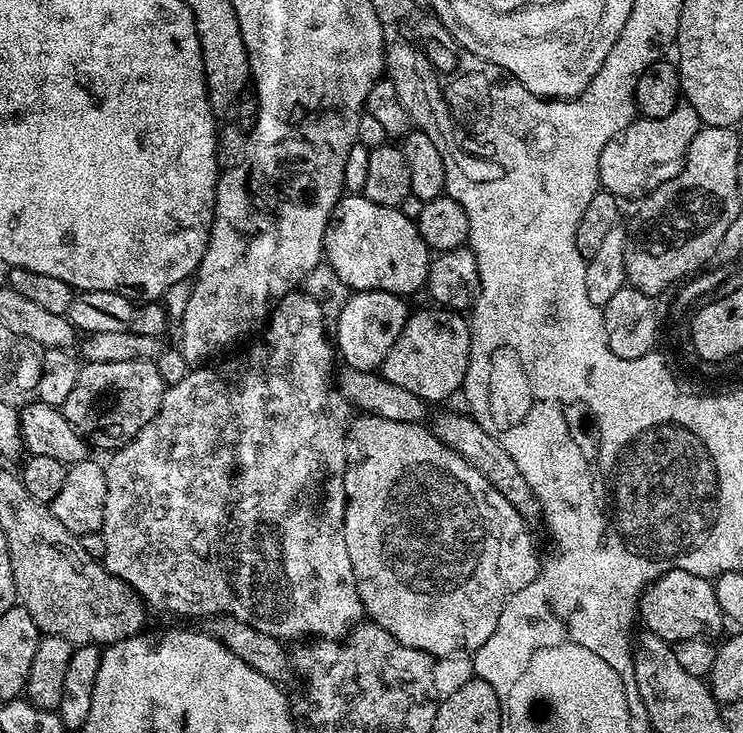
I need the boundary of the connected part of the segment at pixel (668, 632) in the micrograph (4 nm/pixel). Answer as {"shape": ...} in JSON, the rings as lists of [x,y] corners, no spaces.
{"shape":[[[670,570],[659,576],[640,595],[639,619],[644,620],[647,631],[658,634],[658,638],[675,645],[683,640],[698,640],[704,637],[716,638],[726,625],[724,611],[716,601],[716,589],[707,576],[690,574],[686,570]]]}

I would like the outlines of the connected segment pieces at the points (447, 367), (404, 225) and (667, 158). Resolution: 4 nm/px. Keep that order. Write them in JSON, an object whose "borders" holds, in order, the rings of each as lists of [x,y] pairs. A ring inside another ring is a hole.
{"borders":[[[[439,306],[413,311],[402,334],[390,346],[382,365],[382,375],[395,386],[408,390],[425,402],[444,400],[461,391],[468,373],[472,353],[472,330],[469,321],[459,312]]],[[[344,194],[336,203],[336,209],[332,211],[332,219],[328,221],[328,230],[324,232],[324,255],[326,263],[334,270],[334,274],[338,274],[341,285],[352,292],[369,292],[370,290],[378,290],[379,292],[389,292],[395,296],[411,297],[411,292],[416,292],[425,287],[428,282],[428,268],[432,265],[433,253],[426,246],[426,242],[422,238],[422,234],[418,234],[416,222],[410,218],[406,218],[406,214],[402,214],[399,208],[387,208],[386,206],[378,206],[374,202],[367,200],[362,194]]],[[[686,102],[676,104],[674,110],[670,110],[670,114],[666,114],[666,118],[654,118],[653,120],[637,118],[633,120],[630,126],[626,126],[618,135],[612,136],[610,142],[606,142],[606,146],[602,150],[602,158],[598,158],[596,177],[600,179],[601,189],[614,193],[624,202],[627,200],[639,201],[649,192],[658,190],[658,186],[670,182],[670,178],[674,178],[680,173],[686,158],[686,150],[690,150],[690,142],[694,142],[694,134],[698,134],[701,127],[694,106],[690,106]]]]}

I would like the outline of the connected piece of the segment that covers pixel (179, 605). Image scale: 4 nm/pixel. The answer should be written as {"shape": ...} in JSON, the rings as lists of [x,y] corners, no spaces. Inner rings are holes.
{"shape":[[[293,290],[293,291],[291,291],[291,292],[289,292],[289,293],[288,293],[288,295],[286,295],[286,296],[283,296],[283,297],[282,297],[282,299],[281,299],[281,300],[280,300],[280,303],[279,303],[279,304],[277,304],[277,305],[276,305],[276,307],[275,307],[275,308],[273,308],[273,309],[272,309],[272,314],[271,314],[271,317],[270,317],[270,319],[269,319],[269,320],[268,320],[268,321],[267,321],[267,324],[266,324],[266,327],[265,327],[265,328],[264,328],[264,329],[263,329],[263,332],[262,332],[262,335],[261,335],[261,336],[260,336],[260,337],[259,337],[259,339],[260,339],[260,338],[261,338],[261,340],[260,340],[260,344],[256,344],[256,345],[254,345],[254,346],[253,346],[253,348],[252,348],[252,349],[250,349],[250,350],[249,350],[249,352],[244,352],[244,353],[242,353],[242,354],[241,354],[241,356],[236,356],[236,357],[234,357],[234,358],[233,358],[233,360],[228,360],[228,361],[226,361],[226,362],[225,362],[225,364],[216,364],[216,365],[214,365],[214,366],[213,366],[213,368],[208,368],[208,367],[209,367],[209,366],[196,366],[196,367],[193,367],[193,368],[192,368],[192,369],[191,369],[191,370],[190,370],[190,371],[188,371],[188,373],[187,373],[187,374],[186,374],[186,378],[182,378],[182,382],[178,382],[178,383],[177,383],[177,384],[170,384],[170,385],[167,385],[167,387],[165,387],[165,389],[164,389],[164,397],[163,397],[163,398],[162,398],[162,406],[161,406],[161,407],[160,407],[160,409],[159,409],[159,410],[158,410],[158,414],[154,414],[154,418],[150,418],[150,422],[146,422],[146,426],[142,426],[142,430],[141,430],[141,431],[140,431],[140,433],[138,433],[138,435],[137,435],[137,436],[135,436],[135,438],[134,438],[134,439],[133,439],[133,440],[131,440],[131,441],[130,441],[130,442],[129,442],[129,444],[125,444],[125,445],[124,445],[124,447],[123,447],[123,448],[117,448],[117,449],[115,449],[115,451],[113,451],[113,452],[112,452],[112,453],[111,453],[111,456],[112,456],[112,461],[110,461],[110,462],[109,462],[109,461],[107,461],[107,464],[106,464],[106,467],[105,467],[105,469],[104,469],[104,473],[105,473],[105,474],[106,474],[106,510],[105,510],[105,511],[104,511],[104,526],[103,526],[103,529],[102,529],[102,537],[103,537],[103,536],[104,536],[104,556],[103,556],[103,555],[102,555],[102,563],[103,563],[103,565],[104,565],[104,566],[105,566],[105,568],[107,568],[107,570],[108,570],[108,572],[109,572],[109,574],[111,574],[111,575],[114,575],[114,576],[116,576],[116,577],[117,577],[117,578],[118,578],[118,579],[121,579],[121,580],[122,580],[122,582],[124,582],[124,583],[126,583],[126,584],[128,584],[128,585],[129,585],[129,587],[131,587],[131,588],[132,588],[132,589],[133,589],[133,591],[135,591],[135,592],[136,592],[136,593],[137,593],[137,595],[139,595],[139,596],[140,596],[140,599],[141,599],[141,600],[143,600],[143,601],[144,601],[144,603],[145,603],[145,604],[146,604],[146,605],[147,605],[147,607],[148,607],[148,608],[149,608],[149,609],[152,609],[152,610],[154,610],[154,608],[161,608],[161,610],[162,610],[162,611],[164,611],[164,612],[173,612],[173,614],[174,614],[174,615],[176,615],[176,616],[200,616],[200,617],[199,617],[199,618],[207,618],[207,617],[209,617],[209,616],[233,616],[233,617],[234,617],[234,618],[238,618],[238,619],[239,619],[239,620],[241,620],[241,621],[242,621],[242,622],[246,622],[246,623],[247,623],[247,624],[249,624],[249,625],[250,625],[250,626],[254,626],[254,630],[258,630],[258,631],[259,631],[259,632],[261,632],[261,633],[262,633],[262,634],[270,634],[270,635],[271,635],[271,636],[275,636],[275,637],[276,637],[276,639],[277,639],[277,640],[279,640],[279,641],[281,641],[281,642],[289,642],[289,641],[288,641],[288,640],[296,640],[296,639],[297,639],[297,640],[296,640],[296,641],[299,641],[299,640],[300,640],[300,639],[301,639],[301,638],[319,638],[319,639],[322,639],[322,640],[339,640],[339,641],[341,641],[341,640],[343,640],[343,639],[344,639],[344,637],[345,637],[345,636],[347,636],[347,635],[348,635],[348,633],[349,633],[349,632],[351,632],[351,631],[352,631],[352,629],[353,629],[353,628],[355,628],[355,627],[356,627],[356,625],[357,625],[357,624],[359,624],[359,623],[361,623],[361,621],[363,621],[363,620],[364,620],[364,619],[365,619],[365,614],[364,614],[364,607],[363,607],[363,606],[362,606],[362,598],[361,598],[361,597],[360,597],[360,595],[359,595],[359,594],[358,594],[358,586],[357,586],[357,585],[356,585],[356,579],[355,579],[355,578],[354,578],[354,570],[353,570],[353,569],[352,569],[352,567],[351,567],[351,566],[350,566],[350,553],[349,553],[349,552],[347,552],[347,551],[346,551],[346,534],[345,534],[345,533],[344,533],[344,515],[345,515],[345,514],[346,514],[346,502],[347,502],[347,501],[348,501],[348,499],[347,499],[347,498],[346,498],[346,482],[345,482],[345,481],[344,481],[344,475],[345,475],[345,474],[346,474],[346,470],[347,470],[347,469],[348,469],[348,462],[349,462],[349,459],[348,459],[348,450],[349,450],[349,447],[350,447],[350,441],[349,441],[349,438],[348,438],[348,429],[349,429],[349,427],[350,427],[350,415],[349,415],[349,416],[348,416],[348,410],[349,410],[349,411],[350,411],[350,404],[349,404],[349,402],[348,402],[348,401],[347,401],[347,400],[345,400],[345,398],[344,398],[344,396],[343,396],[343,394],[342,394],[342,392],[341,392],[341,391],[340,391],[340,389],[339,389],[339,387],[338,387],[338,384],[337,384],[337,381],[336,381],[336,380],[335,380],[335,379],[334,379],[334,372],[333,372],[333,376],[332,376],[332,356],[333,356],[333,360],[334,360],[334,344],[333,344],[333,341],[332,341],[332,340],[331,340],[331,339],[330,339],[330,332],[329,332],[329,329],[328,329],[328,332],[327,332],[327,330],[326,330],[326,329],[324,329],[324,312],[323,312],[323,310],[322,310],[322,309],[320,309],[320,308],[323,308],[323,307],[322,307],[322,304],[321,304],[321,301],[319,301],[319,300],[317,300],[317,299],[316,299],[316,297],[315,297],[315,296],[313,296],[313,295],[311,295],[311,294],[309,294],[309,293],[308,293],[308,292],[307,292],[307,291],[304,291],[304,290]]]}

